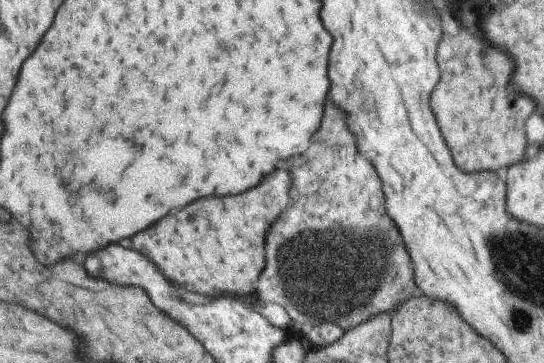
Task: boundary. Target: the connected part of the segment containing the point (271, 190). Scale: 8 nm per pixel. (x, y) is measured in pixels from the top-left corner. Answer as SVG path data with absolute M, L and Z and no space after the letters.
M272 171L256 187L240 195L206 197L194 201L194 205L186 205L186 209L178 213L170 213L170 217L164 217L158 225L138 233L138 237L132 239L134 249L158 261L166 277L188 291L206 297L252 293L266 265L266 229L286 207L286 193L286 171Z

